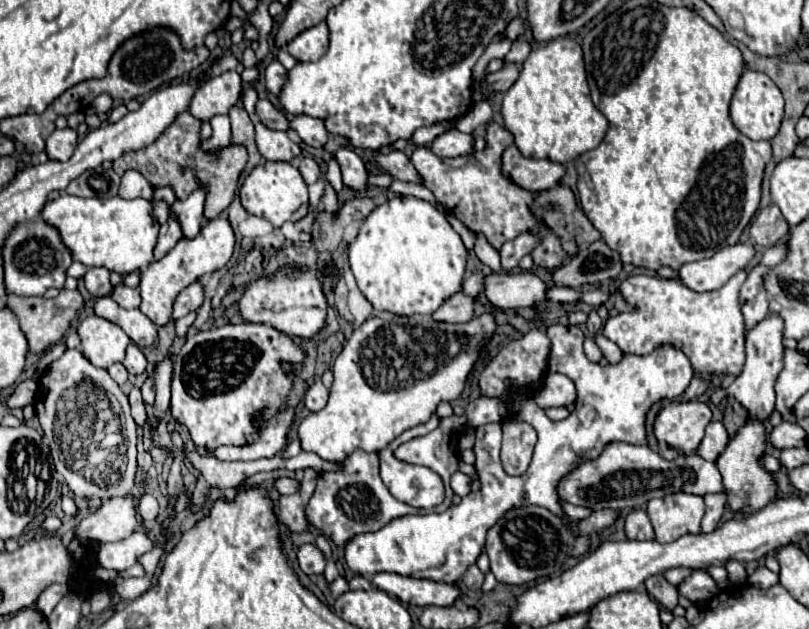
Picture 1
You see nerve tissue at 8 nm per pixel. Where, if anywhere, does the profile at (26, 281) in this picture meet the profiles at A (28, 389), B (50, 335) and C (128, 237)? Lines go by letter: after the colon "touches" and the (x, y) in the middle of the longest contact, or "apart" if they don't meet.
A: apart
B: touches (24, 296)
C: touches (59, 235)

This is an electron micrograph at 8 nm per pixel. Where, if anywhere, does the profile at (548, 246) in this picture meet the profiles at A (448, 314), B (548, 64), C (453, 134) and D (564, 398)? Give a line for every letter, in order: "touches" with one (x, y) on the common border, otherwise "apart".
A: apart
B: touches (509, 132)
C: touches (449, 157)
D: apart

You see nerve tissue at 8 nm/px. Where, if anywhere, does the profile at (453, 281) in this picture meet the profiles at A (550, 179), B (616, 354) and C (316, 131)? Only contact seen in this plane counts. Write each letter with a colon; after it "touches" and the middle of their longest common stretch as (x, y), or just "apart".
A: apart
B: apart
C: apart

